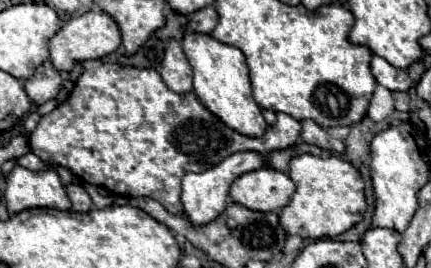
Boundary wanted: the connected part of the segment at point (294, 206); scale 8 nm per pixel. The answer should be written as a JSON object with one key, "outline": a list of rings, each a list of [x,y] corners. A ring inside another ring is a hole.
{"outline":[[[297,155],[291,159],[287,175],[297,189],[289,205],[279,211],[279,223],[285,235],[299,235],[303,239],[337,237],[361,221],[365,213],[363,179],[349,161],[339,157]]]}

